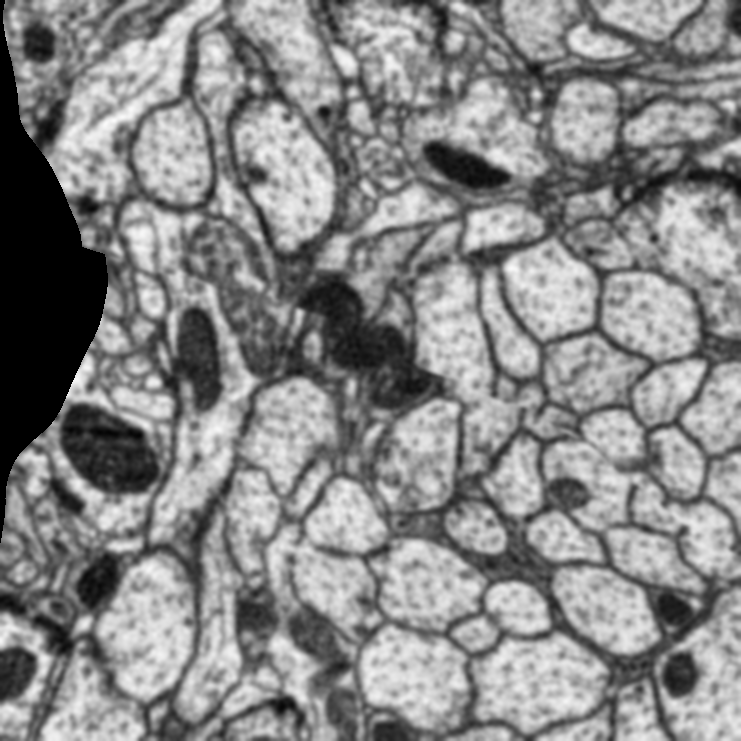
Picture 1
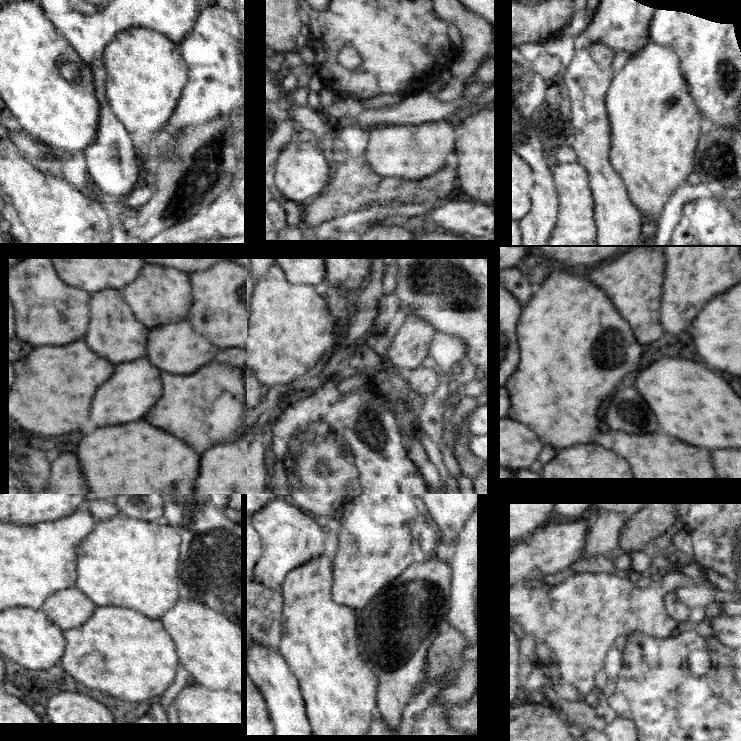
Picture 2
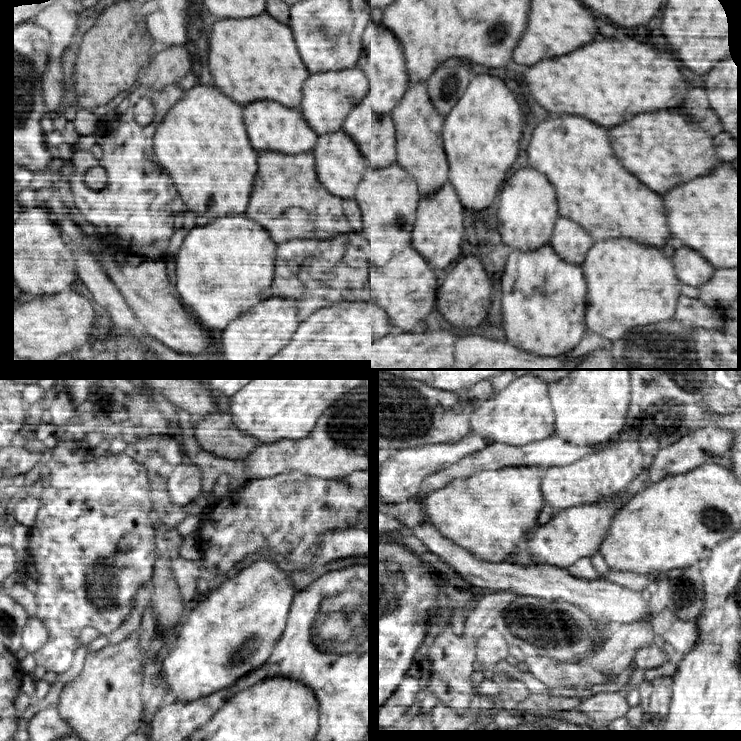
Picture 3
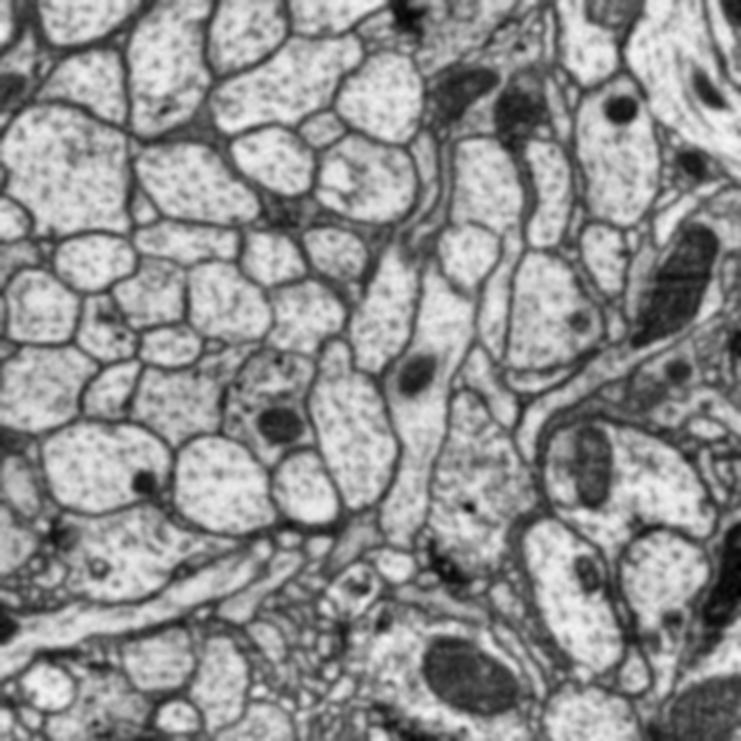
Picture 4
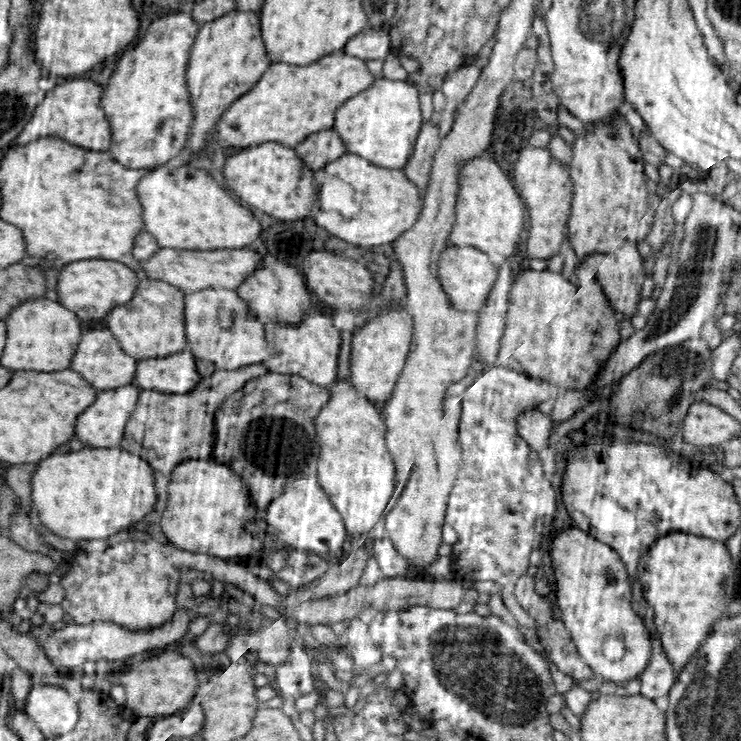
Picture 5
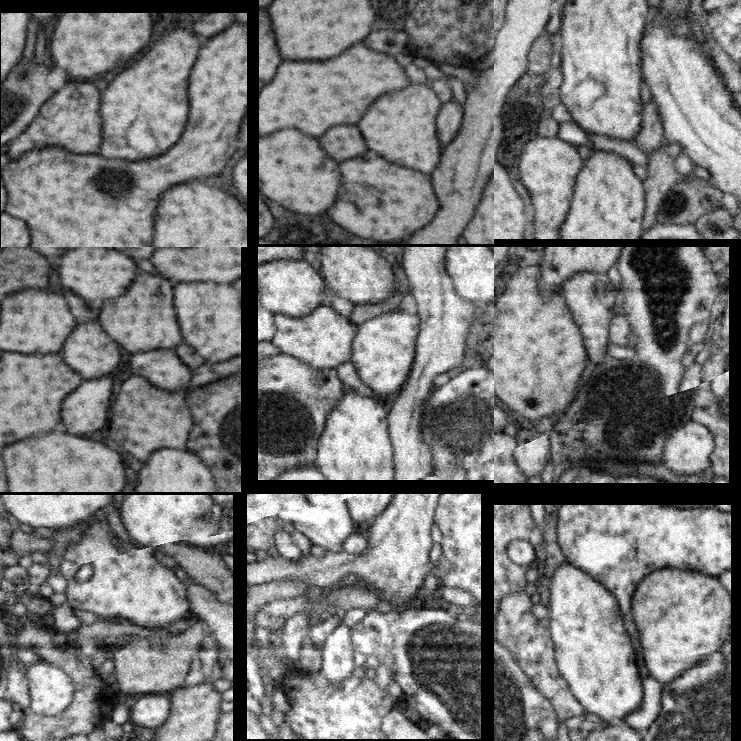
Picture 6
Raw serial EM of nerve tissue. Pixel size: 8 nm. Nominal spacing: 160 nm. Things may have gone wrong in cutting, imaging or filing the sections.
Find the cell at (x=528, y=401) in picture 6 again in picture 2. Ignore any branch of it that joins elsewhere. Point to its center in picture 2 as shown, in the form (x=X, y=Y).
(x=290, y=329)

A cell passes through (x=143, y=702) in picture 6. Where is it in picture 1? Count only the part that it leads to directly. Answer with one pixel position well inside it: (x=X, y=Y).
(x=587, y=40)

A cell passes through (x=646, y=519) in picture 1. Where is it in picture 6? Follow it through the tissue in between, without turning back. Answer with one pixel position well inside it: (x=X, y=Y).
(x=145, y=319)

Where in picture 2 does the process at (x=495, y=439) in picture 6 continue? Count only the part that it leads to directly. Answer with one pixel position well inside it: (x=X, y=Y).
(x=469, y=558)

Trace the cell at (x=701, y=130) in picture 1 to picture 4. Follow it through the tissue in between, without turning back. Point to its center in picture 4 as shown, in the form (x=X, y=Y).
(x=165, y=662)

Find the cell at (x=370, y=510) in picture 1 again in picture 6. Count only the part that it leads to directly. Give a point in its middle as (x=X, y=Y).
(x=478, y=274)

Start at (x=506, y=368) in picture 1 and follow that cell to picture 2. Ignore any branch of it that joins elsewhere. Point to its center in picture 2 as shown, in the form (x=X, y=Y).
(x=271, y=673)

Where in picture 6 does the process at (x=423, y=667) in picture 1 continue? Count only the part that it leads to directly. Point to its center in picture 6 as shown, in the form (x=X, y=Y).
(x=402, y=126)

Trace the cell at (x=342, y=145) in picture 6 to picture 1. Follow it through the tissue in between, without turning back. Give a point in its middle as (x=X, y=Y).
(x=476, y=634)

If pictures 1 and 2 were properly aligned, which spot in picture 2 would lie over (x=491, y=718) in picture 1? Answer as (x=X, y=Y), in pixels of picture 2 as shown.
(x=41, y=522)

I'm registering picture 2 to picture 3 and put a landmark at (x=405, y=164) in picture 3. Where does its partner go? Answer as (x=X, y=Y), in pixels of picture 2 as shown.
(x=204, y=272)

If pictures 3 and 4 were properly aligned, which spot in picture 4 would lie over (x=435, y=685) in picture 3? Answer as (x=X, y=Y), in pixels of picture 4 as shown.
(x=693, y=418)

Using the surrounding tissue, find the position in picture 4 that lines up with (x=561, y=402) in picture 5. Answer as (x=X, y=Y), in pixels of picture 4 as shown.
(x=549, y=404)

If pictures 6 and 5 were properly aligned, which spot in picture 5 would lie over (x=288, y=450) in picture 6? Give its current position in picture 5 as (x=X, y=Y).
(x=289, y=472)

